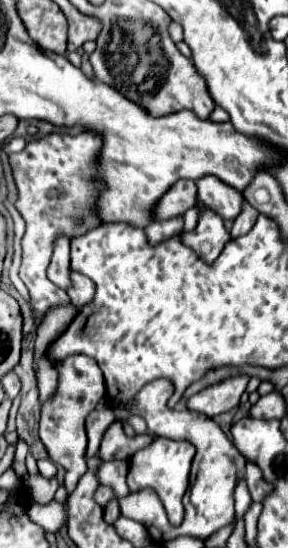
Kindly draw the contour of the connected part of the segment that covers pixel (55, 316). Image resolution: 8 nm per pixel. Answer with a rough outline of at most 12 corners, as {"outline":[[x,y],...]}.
{"outline":[[72,304],[50,310],[36,336],[36,362],[76,316]]}

